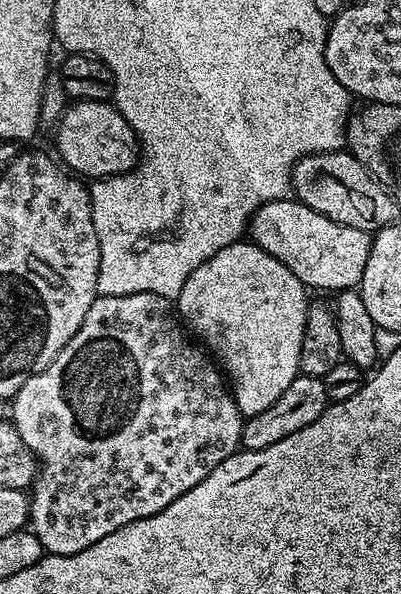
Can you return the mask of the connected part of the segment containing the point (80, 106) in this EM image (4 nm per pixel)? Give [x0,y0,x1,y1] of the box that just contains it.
[54,99,140,181]

